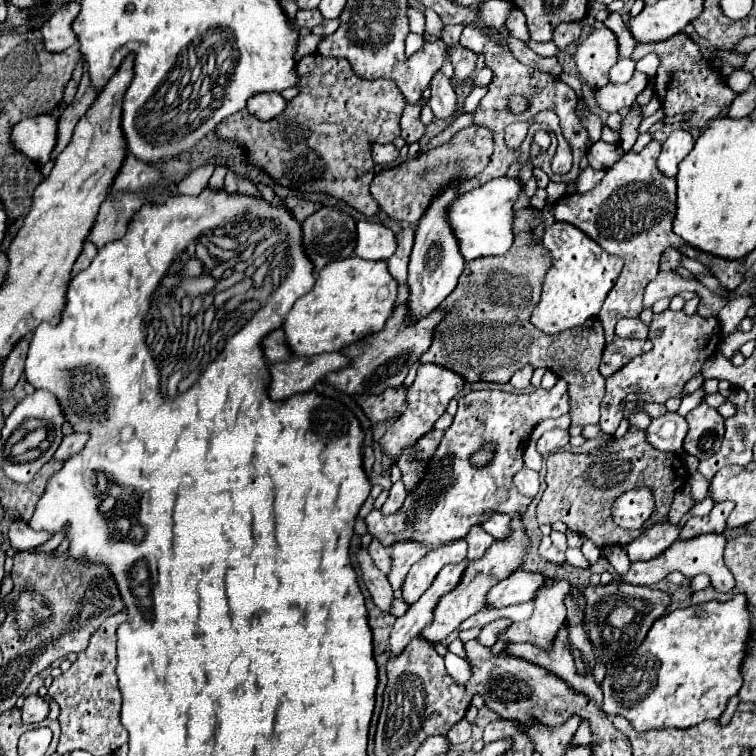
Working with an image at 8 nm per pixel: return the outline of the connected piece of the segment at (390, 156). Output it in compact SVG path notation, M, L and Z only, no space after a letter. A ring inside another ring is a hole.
M377 143L373 145L375 163L393 163L397 157L399 157L399 151L393 143L391 145L377 145Z

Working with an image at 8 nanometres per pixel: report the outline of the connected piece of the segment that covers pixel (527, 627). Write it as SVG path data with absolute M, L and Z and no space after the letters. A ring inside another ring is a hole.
M547 579L543 581L543 587L535 593L535 611L527 621L513 623L501 639L509 639L511 643L517 641L527 641L539 647L551 647L551 641L555 639L559 627L565 623L567 607L565 607L565 597L567 589L571 585L565 579L555 579L551 587L547 587Z

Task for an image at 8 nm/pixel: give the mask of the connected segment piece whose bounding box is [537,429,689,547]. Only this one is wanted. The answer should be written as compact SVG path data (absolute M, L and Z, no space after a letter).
M629 429L619 439L617 451L595 449L593 453L587 453L587 455L575 455L575 453L569 453L569 451L551 453L549 459L547 459L547 489L545 489L545 493L543 493L543 497L537 505L537 519L539 519L539 523L547 523L547 525L553 525L555 521L563 521L571 531L579 533L581 537L591 539L597 547L627 545L627 543L631 543L631 539L635 539L635 533L623 531L621 527L615 527L615 523L611 519L613 501L633 487L653 487L651 491L655 495L659 521L665 521L675 491L681 489L687 483L687 479L689 479L689 473L685 471L685 467L683 467L683 463L677 455L659 453L655 447L651 447L645 441L645 431L643 429Z

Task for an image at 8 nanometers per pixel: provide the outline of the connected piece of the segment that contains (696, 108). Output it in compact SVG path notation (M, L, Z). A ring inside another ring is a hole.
M677 33L667 41L661 43L647 43L647 45L637 45L631 59L639 61L649 53L657 53L659 57L659 69L657 69L657 77L665 77L671 75L670 79L655 79L655 93L661 99L661 105L665 109L665 115L679 115L679 113L691 113L691 117L687 119L689 125L693 129L703 129L709 125L711 119L719 117L721 113L725 113L725 109L733 103L733 99L737 97L735 91L729 89L729 85L725 85L723 75L719 71L715 71L715 67L711 65L709 57L705 57L699 47L689 39L689 35L685 33Z

